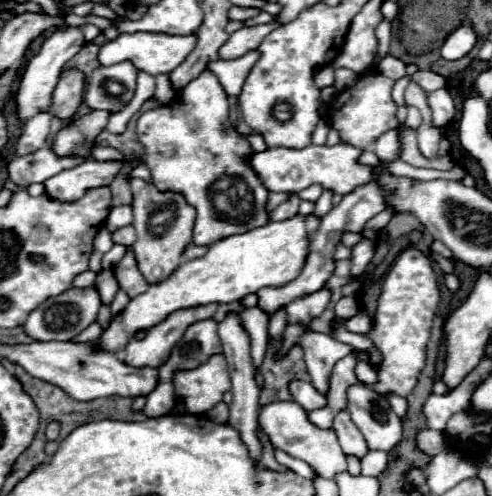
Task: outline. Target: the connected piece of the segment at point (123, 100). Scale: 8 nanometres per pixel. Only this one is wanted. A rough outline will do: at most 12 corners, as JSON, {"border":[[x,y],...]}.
{"border":[[131,61],[99,65],[87,81],[91,109],[121,111],[133,97]]}

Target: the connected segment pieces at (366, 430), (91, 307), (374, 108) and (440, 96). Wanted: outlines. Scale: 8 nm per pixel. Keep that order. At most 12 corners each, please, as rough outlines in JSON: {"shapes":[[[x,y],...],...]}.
{"shapes":[[[349,387],[347,411],[369,449],[391,451],[401,419],[385,397]],[[67,289],[27,319],[35,341],[71,341],[97,319],[97,289]],[[365,73],[327,109],[359,149],[399,125],[393,79]],[[447,89],[429,93],[435,127],[453,121],[455,103]]]}

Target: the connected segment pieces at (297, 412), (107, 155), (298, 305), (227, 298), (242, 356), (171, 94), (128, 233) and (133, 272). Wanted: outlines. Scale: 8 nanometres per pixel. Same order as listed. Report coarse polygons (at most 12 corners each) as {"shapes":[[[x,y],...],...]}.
{"shapes":[[[295,401],[263,407],[275,449],[335,479],[347,459],[333,429]],[[95,145],[91,155],[99,161],[123,159],[119,149]],[[331,289],[297,297],[287,305],[289,323],[309,323],[331,301]],[[321,217],[225,237],[111,319],[121,351],[169,313],[295,279]],[[239,313],[219,323],[233,383],[229,423],[259,461],[259,387]],[[157,75],[157,101],[173,103],[177,93],[169,85],[167,75]],[[121,227],[113,233],[113,241],[131,245],[135,241],[133,227]],[[129,253],[115,265],[119,285],[145,285],[135,257]]]}

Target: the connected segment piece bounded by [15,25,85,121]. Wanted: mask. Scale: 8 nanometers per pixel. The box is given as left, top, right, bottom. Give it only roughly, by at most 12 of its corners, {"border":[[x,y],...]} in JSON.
{"border":[[67,25],[29,61],[21,79],[21,121],[49,109],[61,69],[85,45]]}

